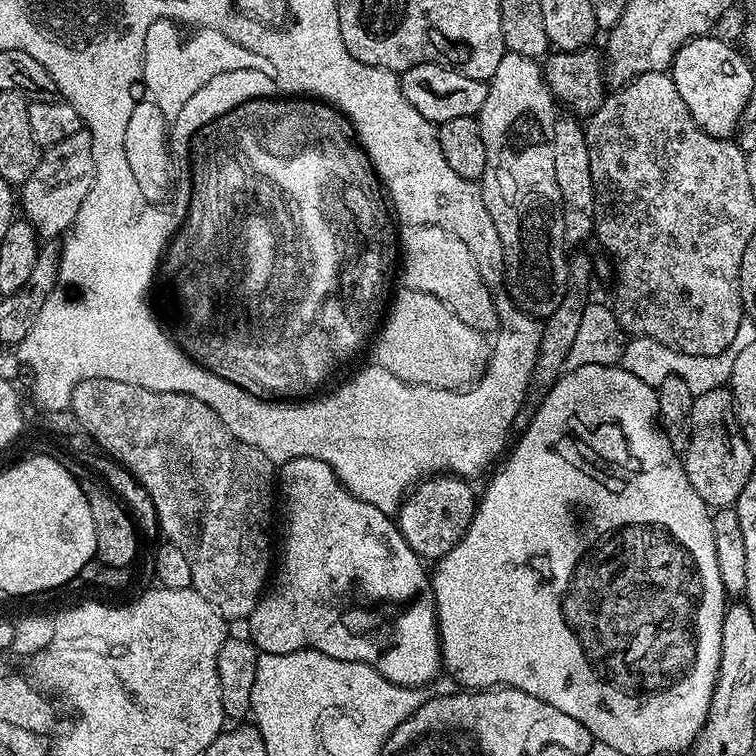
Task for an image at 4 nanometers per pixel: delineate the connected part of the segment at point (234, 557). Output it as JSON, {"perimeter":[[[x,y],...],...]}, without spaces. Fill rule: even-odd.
{"perimeter":[[[90,378],[80,380],[72,391],[70,412],[76,415],[77,422],[84,427],[81,429],[95,440],[100,449],[111,456],[117,464],[124,465],[144,487],[146,494],[152,499],[151,511],[156,512],[156,520],[160,523],[161,530],[164,531],[163,539],[169,544],[178,546],[178,550],[182,550],[182,554],[186,554],[186,562],[190,565],[193,590],[202,594],[202,598],[206,598],[206,602],[210,602],[210,606],[218,609],[225,621],[233,622],[232,620],[240,619],[243,621],[251,616],[253,610],[256,609],[256,603],[269,583],[270,573],[274,568],[272,536],[268,533],[268,527],[272,524],[272,507],[275,504],[277,507],[278,504],[277,465],[273,464],[270,458],[266,458],[266,454],[262,450],[234,438],[234,434],[230,434],[230,430],[226,430],[222,418],[218,418],[218,414],[214,414],[214,410],[210,410],[210,406],[206,406],[206,402],[198,402],[198,398],[186,394],[155,392],[146,390],[142,386],[130,386],[130,382],[114,382],[110,378]]]}

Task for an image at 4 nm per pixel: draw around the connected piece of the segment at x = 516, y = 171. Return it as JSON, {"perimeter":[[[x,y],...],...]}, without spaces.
{"perimeter":[[[505,51],[487,85],[486,102],[482,102],[478,117],[482,146],[486,146],[486,170],[478,181],[480,193],[494,218],[494,230],[502,238],[503,287],[522,312],[543,318],[554,314],[562,302],[568,277],[562,190],[558,190],[554,175],[552,145],[558,104],[544,80],[541,61],[526,54]]]}

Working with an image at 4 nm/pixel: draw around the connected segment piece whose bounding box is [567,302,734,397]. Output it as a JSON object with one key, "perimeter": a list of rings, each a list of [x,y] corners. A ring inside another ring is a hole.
{"perimeter":[[[589,303],[586,314],[582,314],[582,326],[578,326],[578,334],[574,338],[574,346],[567,363],[573,369],[578,369],[587,364],[615,365],[618,361],[619,367],[634,374],[634,378],[642,378],[642,382],[654,389],[666,382],[668,376],[677,376],[682,378],[682,382],[686,382],[686,386],[690,386],[695,397],[706,394],[706,390],[725,387],[732,379],[734,355],[731,351],[717,356],[686,356],[648,336],[632,336],[625,348],[624,339],[626,336],[620,323],[616,321],[615,311],[609,305],[607,308],[604,304]],[[619,356],[620,360],[616,360]]]}

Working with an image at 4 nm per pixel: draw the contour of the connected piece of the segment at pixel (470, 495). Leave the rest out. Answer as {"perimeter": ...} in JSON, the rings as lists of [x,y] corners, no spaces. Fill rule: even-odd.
{"perimeter":[[[439,473],[435,476],[425,477],[404,499],[400,505],[400,511],[396,514],[397,528],[406,538],[407,544],[415,553],[428,562],[435,562],[444,557],[458,544],[464,536],[478,503],[476,493],[470,488],[471,484],[463,477],[454,476],[451,473]]]}

